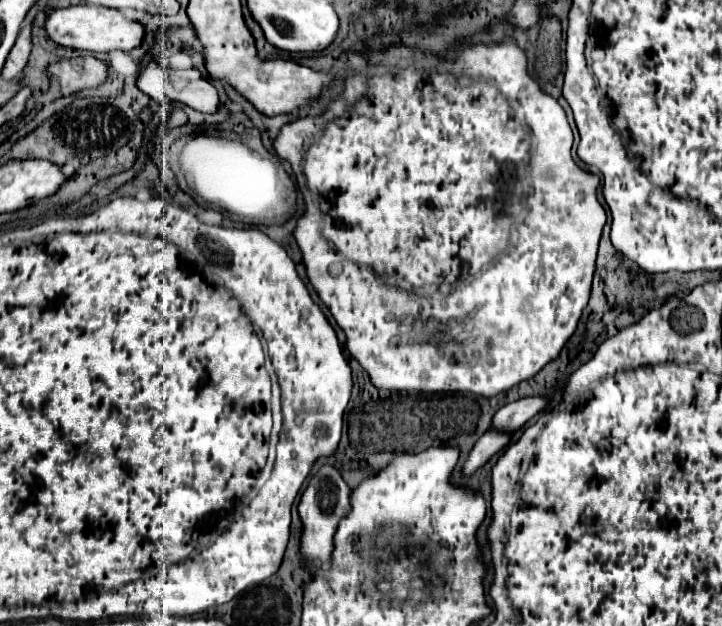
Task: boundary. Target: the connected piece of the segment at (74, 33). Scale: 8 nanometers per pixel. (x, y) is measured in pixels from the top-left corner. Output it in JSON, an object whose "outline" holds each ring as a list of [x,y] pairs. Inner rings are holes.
{"outline":[[[78,4],[70,8],[52,10],[44,22],[46,36],[64,46],[64,48],[80,48],[90,52],[110,52],[110,50],[132,50],[142,44],[144,26],[136,20],[124,18],[114,8],[94,6],[94,4]]]}

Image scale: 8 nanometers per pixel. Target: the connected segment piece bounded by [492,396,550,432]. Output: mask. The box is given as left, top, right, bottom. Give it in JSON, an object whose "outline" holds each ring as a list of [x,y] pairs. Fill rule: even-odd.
{"outline":[[[526,396],[520,398],[516,402],[510,402],[506,406],[502,406],[496,414],[494,414],[494,422],[492,426],[500,428],[500,430],[508,430],[508,432],[516,432],[518,428],[522,428],[532,416],[536,416],[538,412],[542,412],[550,402],[550,396]]]}

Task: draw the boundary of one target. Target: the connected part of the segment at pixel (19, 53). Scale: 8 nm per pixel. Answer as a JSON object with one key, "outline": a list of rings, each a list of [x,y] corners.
{"outline":[[[26,22],[18,34],[18,40],[16,44],[12,46],[8,58],[6,58],[6,64],[4,64],[4,78],[6,80],[14,80],[26,66],[28,62],[28,54],[30,54],[30,24]]]}

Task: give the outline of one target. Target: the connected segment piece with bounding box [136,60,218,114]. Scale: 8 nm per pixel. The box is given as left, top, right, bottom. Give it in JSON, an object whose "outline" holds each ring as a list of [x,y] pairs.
{"outline":[[[152,60],[140,68],[136,84],[154,100],[168,98],[206,114],[218,110],[216,88],[198,70],[162,68],[158,62]]]}

